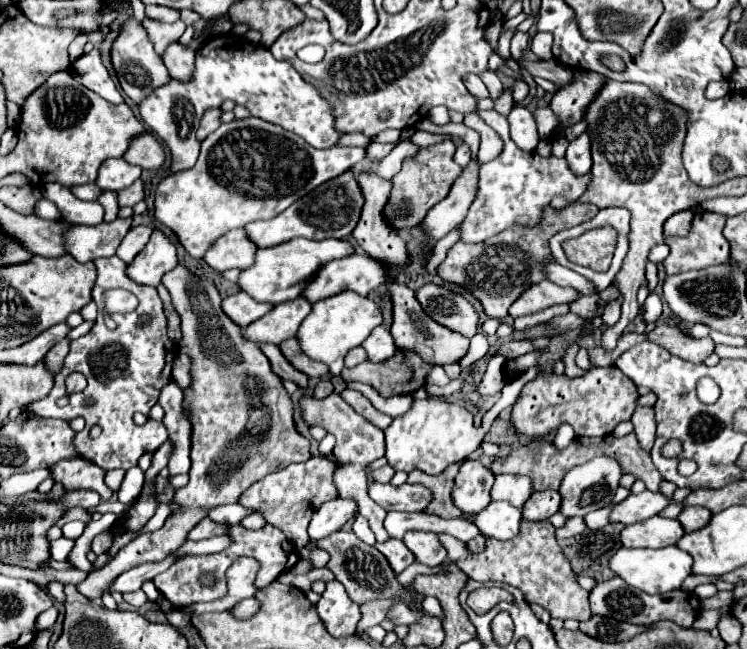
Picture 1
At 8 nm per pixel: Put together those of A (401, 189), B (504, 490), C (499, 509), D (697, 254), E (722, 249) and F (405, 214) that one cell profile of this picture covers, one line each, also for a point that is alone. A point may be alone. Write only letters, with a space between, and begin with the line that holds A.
A F
B
C
D E

